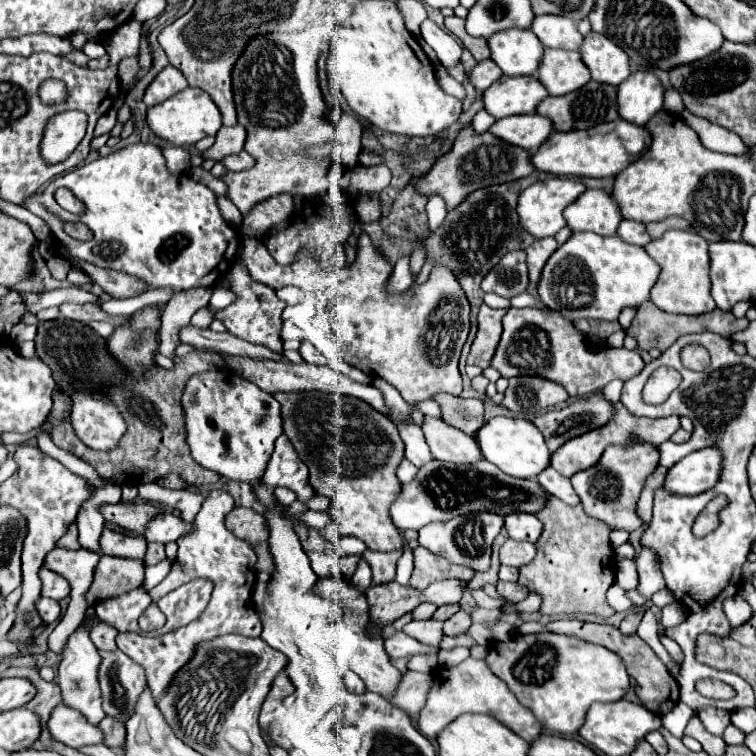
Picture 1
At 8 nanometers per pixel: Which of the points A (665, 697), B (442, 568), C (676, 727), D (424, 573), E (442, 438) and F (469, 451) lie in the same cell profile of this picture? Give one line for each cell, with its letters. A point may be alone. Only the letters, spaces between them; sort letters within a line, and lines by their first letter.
A
B D
C
E F

